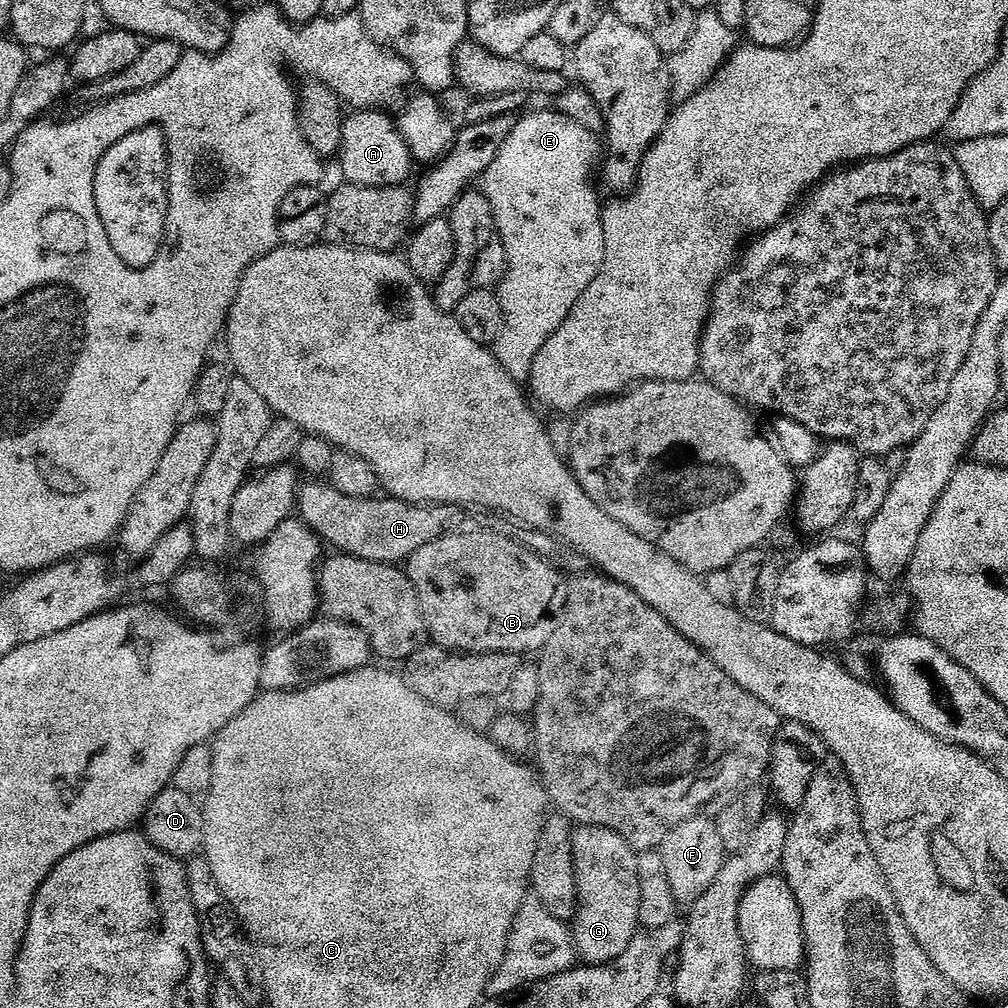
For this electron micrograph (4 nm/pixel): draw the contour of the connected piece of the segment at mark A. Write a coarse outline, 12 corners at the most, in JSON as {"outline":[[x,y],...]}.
{"outline":[[384,110],[345,119],[349,184],[407,185],[412,152]]}

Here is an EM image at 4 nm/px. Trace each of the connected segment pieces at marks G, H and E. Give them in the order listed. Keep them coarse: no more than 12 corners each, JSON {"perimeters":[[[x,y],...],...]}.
{"perimeters":[[[612,830],[573,831],[573,949],[622,952],[640,917],[638,854]],[[298,489],[298,516],[337,553],[399,565],[469,531],[462,504]],[[517,119],[482,191],[502,370],[531,381],[606,254],[597,133]]]}

